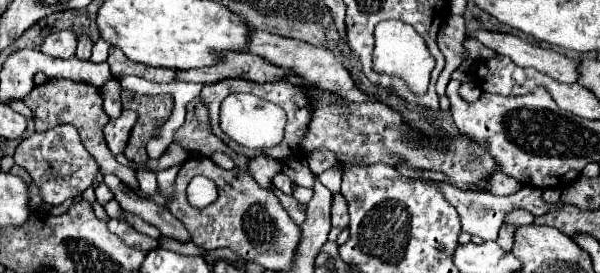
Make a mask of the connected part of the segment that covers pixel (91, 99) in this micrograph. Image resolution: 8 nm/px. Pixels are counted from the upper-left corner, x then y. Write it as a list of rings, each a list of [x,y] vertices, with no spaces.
[[[49,79],[45,85],[37,85],[29,97],[25,97],[25,105],[29,105],[29,109],[35,111],[35,131],[37,133],[43,133],[47,129],[53,129],[57,125],[73,125],[77,131],[79,131],[79,137],[81,137],[81,143],[85,145],[85,149],[91,153],[91,157],[97,161],[99,169],[103,175],[107,173],[113,173],[117,175],[123,183],[131,185],[131,187],[137,187],[137,179],[135,179],[135,171],[121,165],[111,153],[109,153],[109,147],[105,145],[105,139],[103,139],[103,127],[107,125],[109,117],[107,113],[103,111],[103,99],[101,99],[101,93],[95,85],[89,85],[89,83],[77,83],[77,81],[71,81],[71,79]]]

